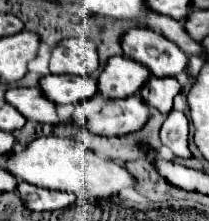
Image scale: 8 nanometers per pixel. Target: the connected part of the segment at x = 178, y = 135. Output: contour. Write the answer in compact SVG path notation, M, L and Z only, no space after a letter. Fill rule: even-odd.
M171 111L167 113L167 119L161 127L161 143L167 145L177 157L189 159L189 147L187 147L187 135L189 135L189 121L185 113L181 111Z

